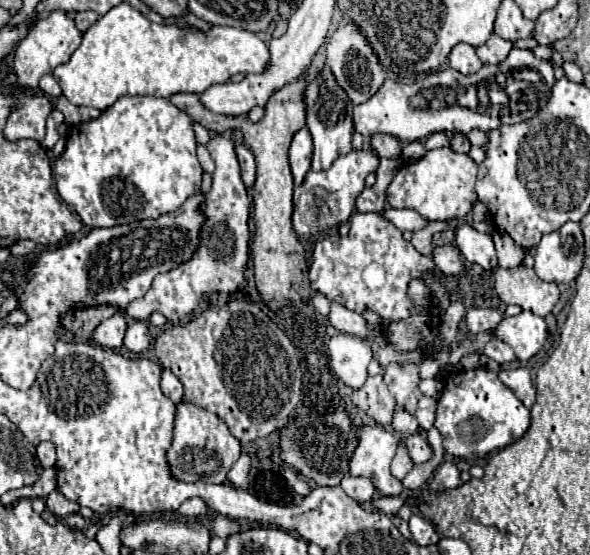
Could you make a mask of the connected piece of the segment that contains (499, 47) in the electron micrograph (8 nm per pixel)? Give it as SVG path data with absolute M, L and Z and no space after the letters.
M492 34L484 46L476 48L476 54L484 64L502 64L510 50L512 50L512 42Z

